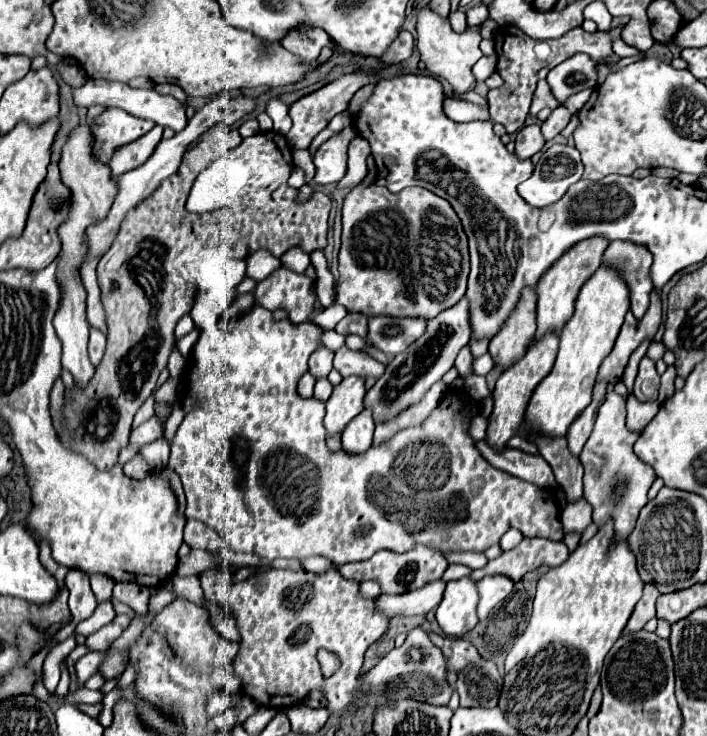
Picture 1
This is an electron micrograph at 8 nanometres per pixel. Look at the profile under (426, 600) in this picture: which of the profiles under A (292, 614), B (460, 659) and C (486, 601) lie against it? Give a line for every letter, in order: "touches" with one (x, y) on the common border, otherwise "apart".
A: touches (380, 610)
B: apart
C: apart

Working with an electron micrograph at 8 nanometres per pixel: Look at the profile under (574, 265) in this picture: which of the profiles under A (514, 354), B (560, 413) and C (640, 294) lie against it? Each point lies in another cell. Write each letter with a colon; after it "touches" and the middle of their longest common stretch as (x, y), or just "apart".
A: touches (536, 312)
B: touches (575, 300)
C: touches (604, 252)

